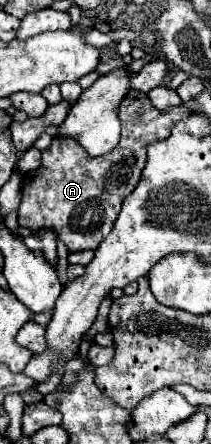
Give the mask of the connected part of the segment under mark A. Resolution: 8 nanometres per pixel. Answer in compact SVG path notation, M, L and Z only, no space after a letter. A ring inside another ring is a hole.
M132 90L120 104L122 136L116 150L102 156L90 156L74 140L54 136L52 144L42 152L42 164L22 176L22 202L18 210L18 224L28 230L52 228L70 252L96 250L100 242L110 234L120 214L122 200L136 188L142 168L146 164L146 148L170 136L172 126L184 120L190 110L180 104L166 110L158 110L150 104L148 96L140 90Z

